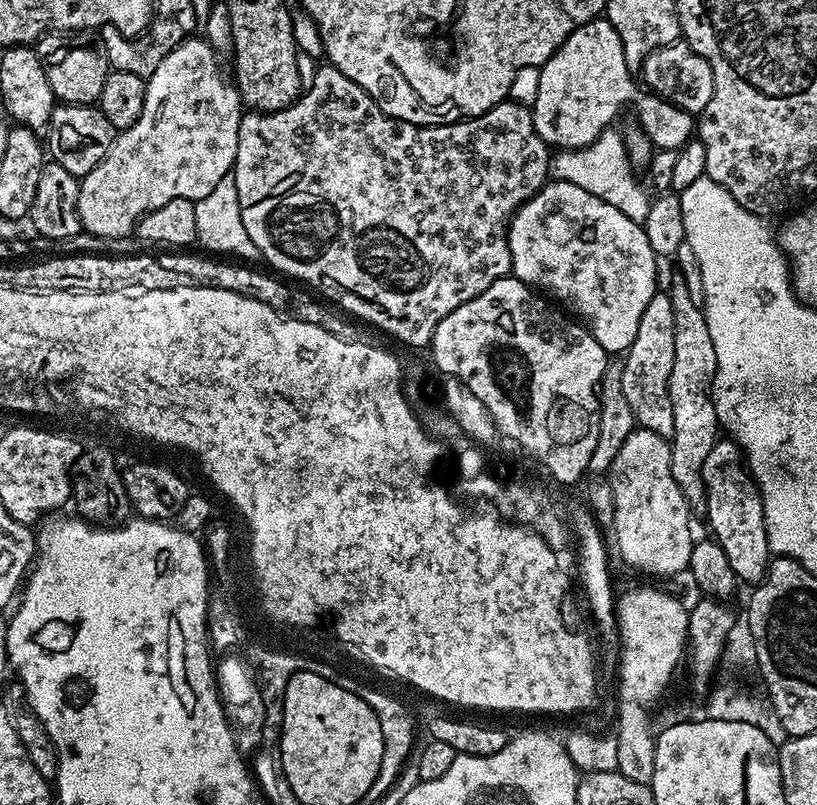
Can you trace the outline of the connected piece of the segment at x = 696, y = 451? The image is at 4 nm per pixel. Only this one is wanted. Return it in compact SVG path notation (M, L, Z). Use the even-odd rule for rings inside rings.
M676 270L668 280L666 291L674 306L674 366L670 366L670 406L674 410L674 434L670 438L670 474L678 482L684 500L693 513L708 511L708 495L702 478L702 466L710 450L714 450L721 435L720 419L716 416L712 401L712 375L716 373L714 342L710 338L710 326L706 326L704 309L694 297L694 289L686 286L686 278Z

